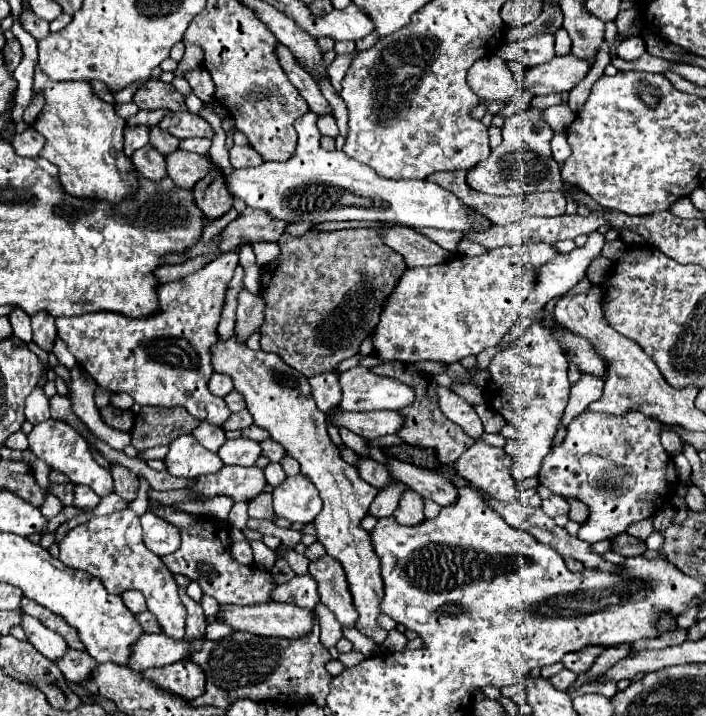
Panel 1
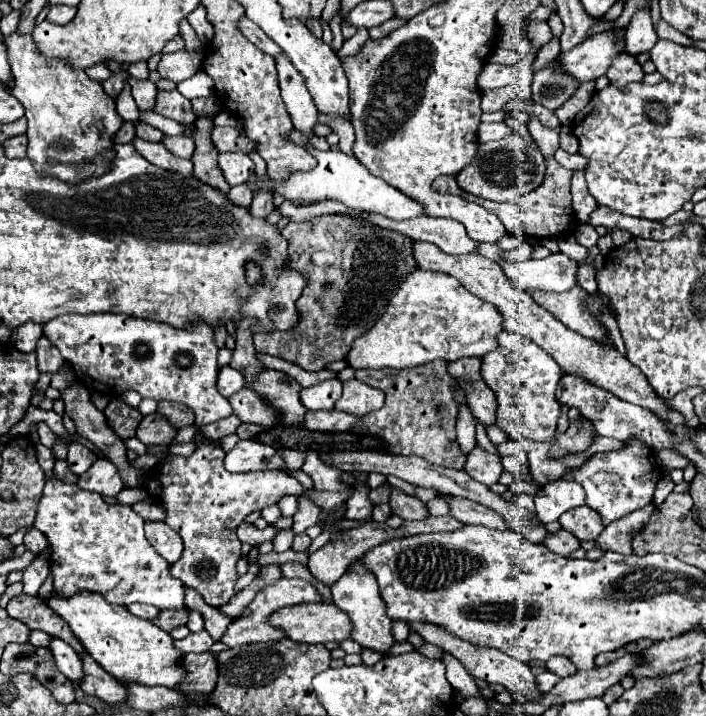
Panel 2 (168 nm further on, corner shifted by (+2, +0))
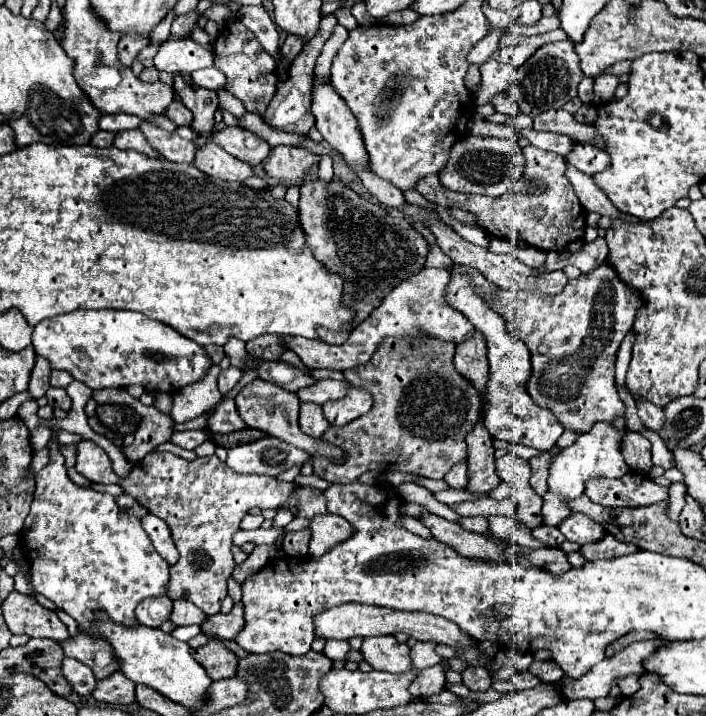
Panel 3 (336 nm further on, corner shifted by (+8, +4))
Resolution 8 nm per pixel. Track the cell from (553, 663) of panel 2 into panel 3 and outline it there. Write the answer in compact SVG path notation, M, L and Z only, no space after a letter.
M536 660L530 666L530 672L536 674L538 678L542 678L542 682L558 682L564 672L560 670L560 666L554 660Z

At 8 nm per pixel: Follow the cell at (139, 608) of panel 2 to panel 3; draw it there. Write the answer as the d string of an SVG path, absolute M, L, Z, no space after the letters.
M154 596L146 598L136 606L136 618L140 624L158 628L162 622L168 620L172 610L172 600L168 596Z

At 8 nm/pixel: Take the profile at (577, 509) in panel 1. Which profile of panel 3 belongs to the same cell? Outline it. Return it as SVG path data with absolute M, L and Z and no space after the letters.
M576 512L570 514L560 526L560 532L566 536L566 540L570 542L578 542L578 544L588 544L588 542L596 542L602 538L604 528L598 522L592 522L592 518Z

